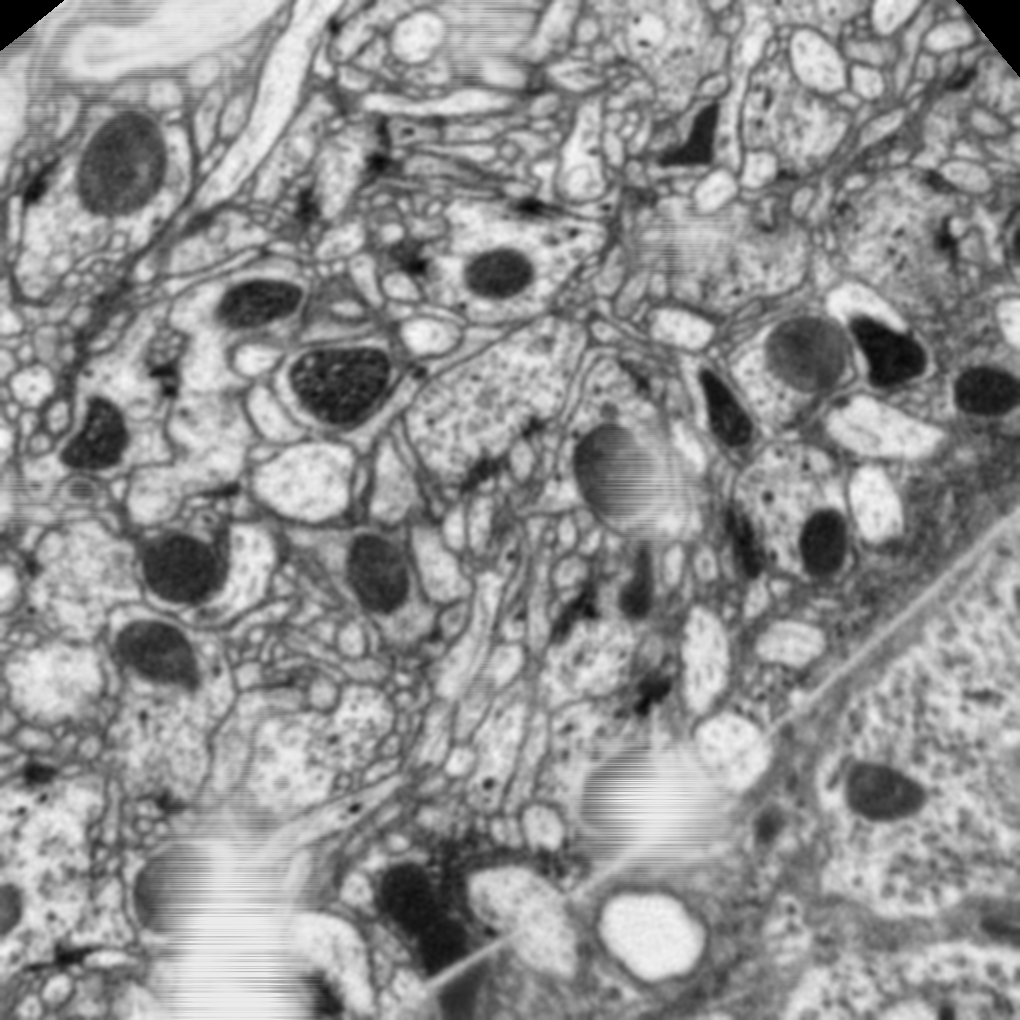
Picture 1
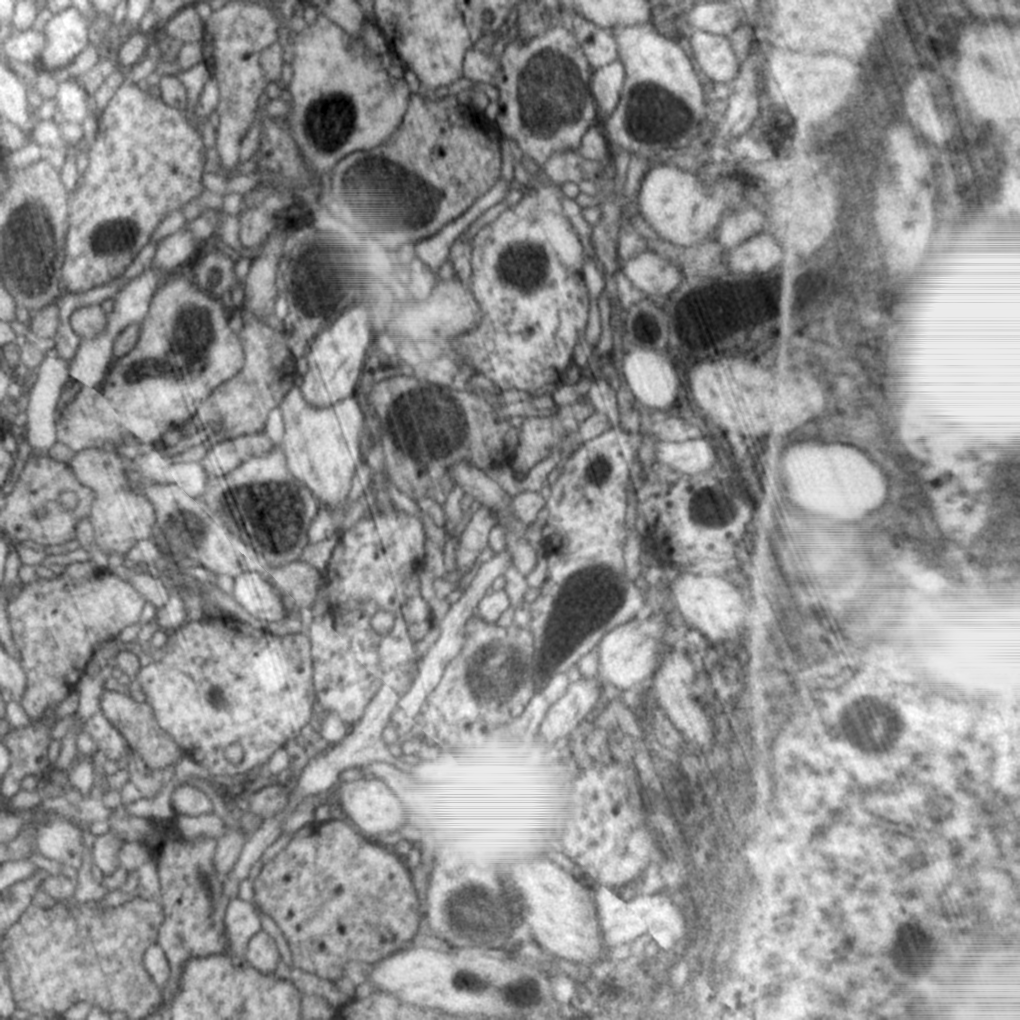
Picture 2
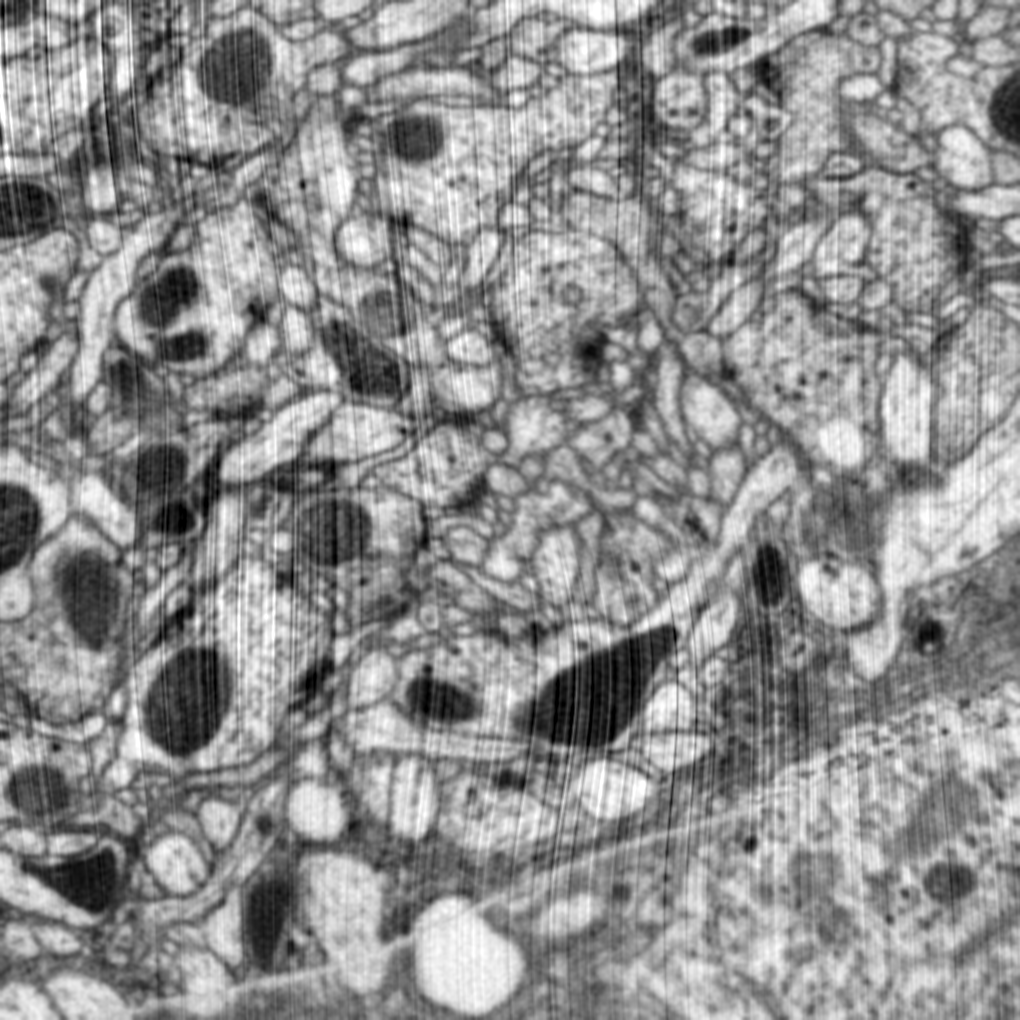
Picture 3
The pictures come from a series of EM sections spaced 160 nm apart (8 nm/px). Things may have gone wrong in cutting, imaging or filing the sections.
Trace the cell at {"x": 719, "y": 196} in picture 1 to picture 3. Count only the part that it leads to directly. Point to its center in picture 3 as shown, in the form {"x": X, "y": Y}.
{"x": 839, "y": 250}

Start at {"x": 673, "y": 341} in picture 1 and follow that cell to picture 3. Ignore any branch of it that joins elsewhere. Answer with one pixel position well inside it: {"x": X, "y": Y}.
{"x": 714, "y": 415}

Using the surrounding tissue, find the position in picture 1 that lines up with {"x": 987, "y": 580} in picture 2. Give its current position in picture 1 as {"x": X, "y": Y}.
{"x": 810, "y": 975}

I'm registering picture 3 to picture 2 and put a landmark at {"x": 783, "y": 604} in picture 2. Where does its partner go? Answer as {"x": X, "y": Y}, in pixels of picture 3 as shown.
{"x": 638, "y": 865}

